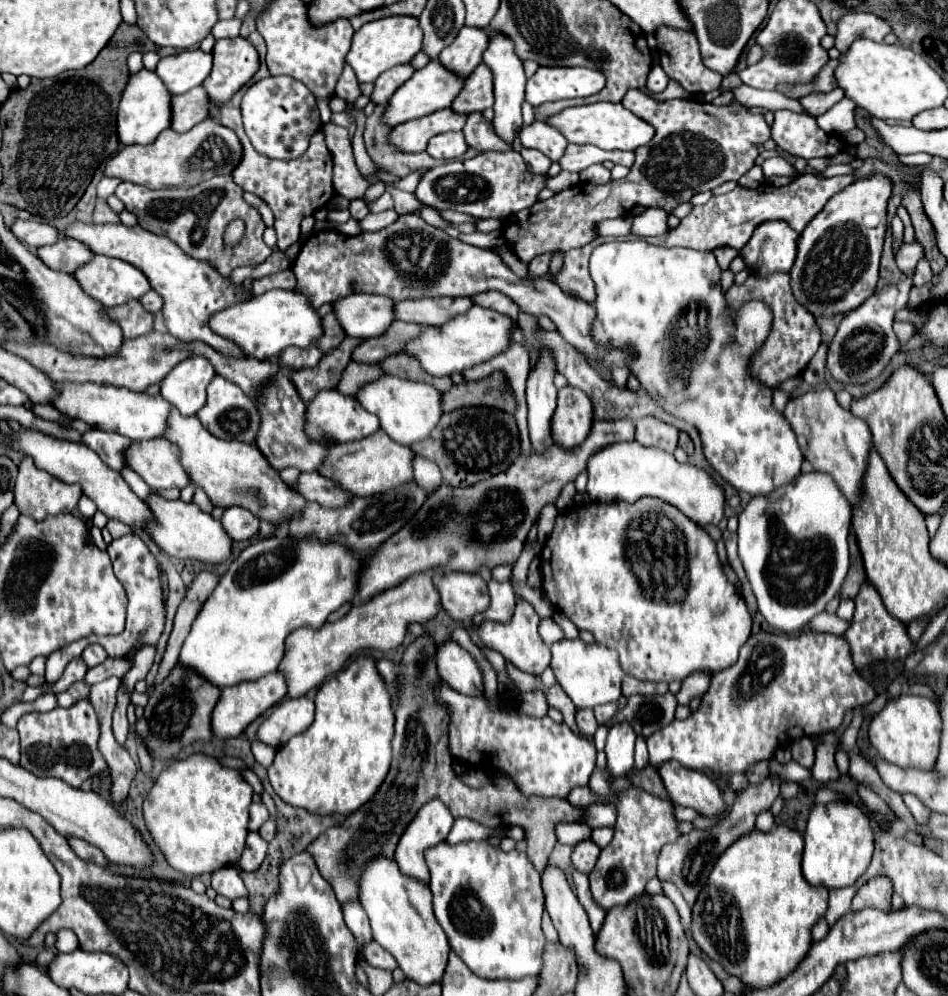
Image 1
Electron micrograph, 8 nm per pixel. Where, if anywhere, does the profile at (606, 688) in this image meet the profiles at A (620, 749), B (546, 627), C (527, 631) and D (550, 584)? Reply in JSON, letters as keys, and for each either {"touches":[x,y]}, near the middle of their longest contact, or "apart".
{"A":"apart","B":{"touches":[556,641]},"C":{"touches":[550,655]},"D":{"touches":[616,652]}}

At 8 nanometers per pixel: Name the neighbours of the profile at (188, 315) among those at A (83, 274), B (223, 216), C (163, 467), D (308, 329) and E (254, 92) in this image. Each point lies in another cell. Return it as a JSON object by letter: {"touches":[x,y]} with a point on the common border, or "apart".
{"A":{"touches":[127,263]},"B":{"touches":[181,250]},"C":"apart","D":{"touches":[223,336]},"E":"apart"}

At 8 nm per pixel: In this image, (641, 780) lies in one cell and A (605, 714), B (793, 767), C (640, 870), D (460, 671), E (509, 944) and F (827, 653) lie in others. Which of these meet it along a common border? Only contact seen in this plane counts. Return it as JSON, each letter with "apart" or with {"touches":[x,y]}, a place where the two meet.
{"A":"apart","B":"apart","C":{"touches":[650,793]},"D":"apart","E":"apart","F":{"touches":[652,767]}}

